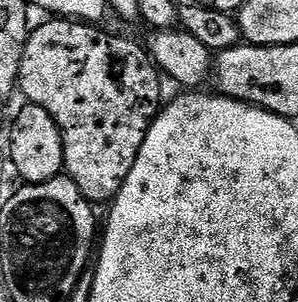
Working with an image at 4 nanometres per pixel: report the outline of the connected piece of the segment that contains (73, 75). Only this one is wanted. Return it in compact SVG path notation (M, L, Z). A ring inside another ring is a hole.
M63 17L50 21L52 23L43 23L40 27L38 24L27 39L19 70L18 90L27 94L27 103L45 108L57 121L63 134L63 166L70 179L83 190L83 196L92 204L107 205L123 188L123 182L129 177L137 161L137 153L149 133L151 122L161 110L161 72L142 42L134 43L131 39L110 35L107 31L99 31L103 29L98 26L83 21L68 21Z

